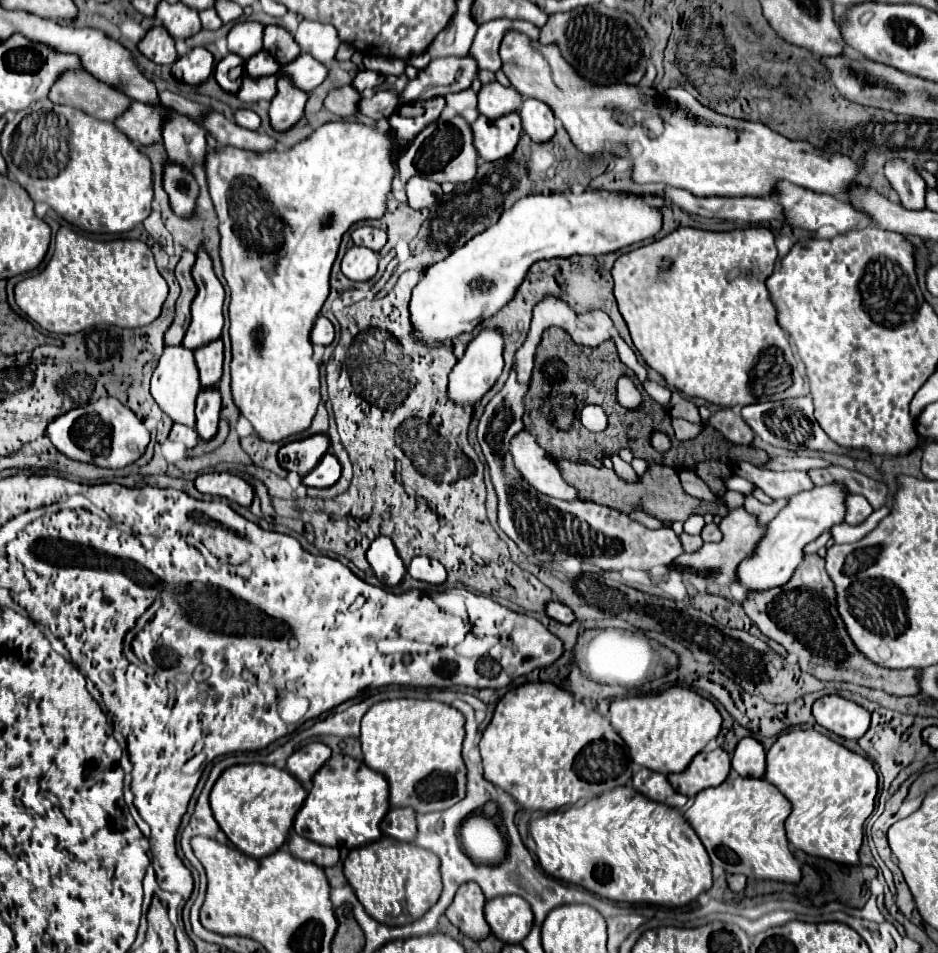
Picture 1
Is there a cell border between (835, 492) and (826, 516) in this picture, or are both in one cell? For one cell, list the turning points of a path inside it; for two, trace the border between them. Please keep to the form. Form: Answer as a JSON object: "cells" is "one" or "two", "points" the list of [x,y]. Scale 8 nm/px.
{"cells":"one","points":[[826,514]]}

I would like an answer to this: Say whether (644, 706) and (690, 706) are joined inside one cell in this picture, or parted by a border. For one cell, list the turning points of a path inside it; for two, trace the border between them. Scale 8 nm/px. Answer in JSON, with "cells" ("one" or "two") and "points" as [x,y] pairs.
{"cells":"one","points":[[655,701]]}

